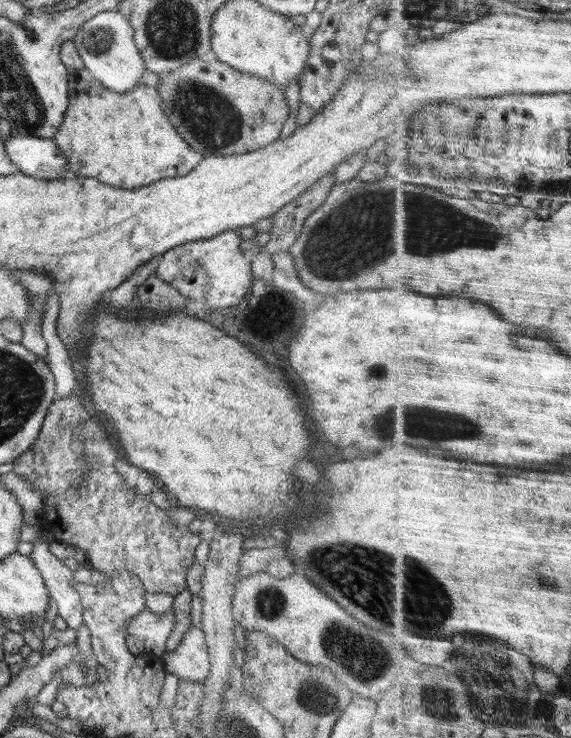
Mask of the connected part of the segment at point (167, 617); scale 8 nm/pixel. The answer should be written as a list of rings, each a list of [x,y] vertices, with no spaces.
[[[144,609],[134,616],[124,629],[124,636],[134,636],[142,641],[146,653],[162,656],[165,651],[166,641],[174,629],[174,611],[157,615]]]

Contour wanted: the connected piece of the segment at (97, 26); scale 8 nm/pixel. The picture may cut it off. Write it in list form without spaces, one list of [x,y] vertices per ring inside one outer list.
[[[117,10],[99,12],[77,30],[73,43],[90,74],[114,92],[128,92],[141,83],[146,65],[134,42],[130,21]]]

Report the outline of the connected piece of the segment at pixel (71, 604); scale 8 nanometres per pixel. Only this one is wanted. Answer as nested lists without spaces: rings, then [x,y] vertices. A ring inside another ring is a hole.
[[[34,541],[31,559],[39,568],[49,596],[56,602],[57,614],[66,621],[67,628],[78,629],[83,624],[83,608],[79,594],[73,588],[72,571],[56,558],[46,542]]]

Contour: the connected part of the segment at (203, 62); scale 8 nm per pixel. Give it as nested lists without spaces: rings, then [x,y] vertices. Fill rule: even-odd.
[[[193,58],[179,69],[171,70],[157,84],[157,91],[163,100],[163,111],[170,124],[182,139],[200,155],[231,156],[264,149],[279,139],[284,122],[288,120],[290,107],[284,89],[256,75],[240,72],[218,59]]]

